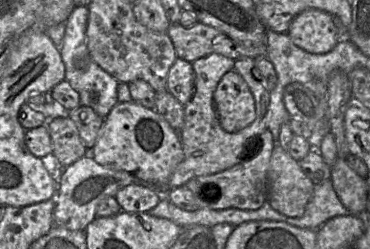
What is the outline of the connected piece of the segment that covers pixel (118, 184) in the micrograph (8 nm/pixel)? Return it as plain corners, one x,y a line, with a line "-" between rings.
88,156
82,157
65,168
57,167
55,175
58,178
58,189
53,213
54,225
69,230
86,230
97,217
97,206
103,199
115,197
120,189
139,183
130,173
104,167

